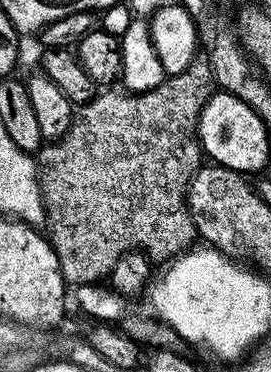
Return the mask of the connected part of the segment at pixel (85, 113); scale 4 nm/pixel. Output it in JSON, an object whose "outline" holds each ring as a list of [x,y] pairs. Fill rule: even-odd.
{"outline":[[[200,52],[195,56],[188,69],[181,71],[180,74],[167,76],[166,80],[160,86],[153,88],[152,91],[137,94],[105,94],[99,93],[88,103],[79,105],[75,111],[72,126],[54,141],[45,143],[36,154],[38,162],[38,184],[41,186],[42,200],[45,202],[48,238],[60,259],[61,273],[69,285],[77,286],[79,284],[101,283],[107,279],[116,262],[130,251],[141,251],[151,261],[166,262],[175,259],[178,255],[187,251],[197,239],[195,224],[192,222],[190,211],[186,204],[186,191],[195,174],[202,167],[204,162],[204,153],[201,144],[198,141],[198,122],[199,115],[202,113],[203,106],[207,104],[207,100],[213,95],[216,85],[211,74],[211,66],[209,56]]]}

